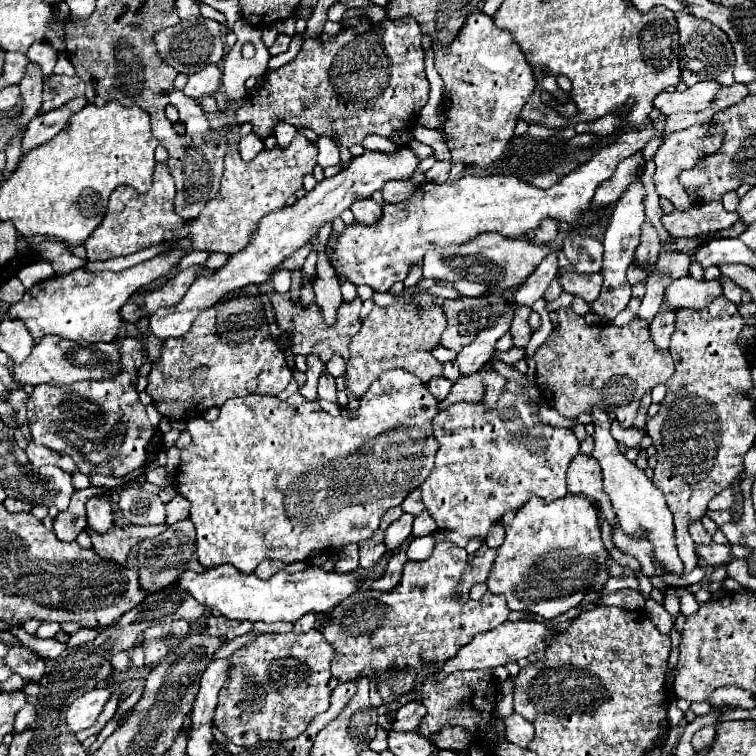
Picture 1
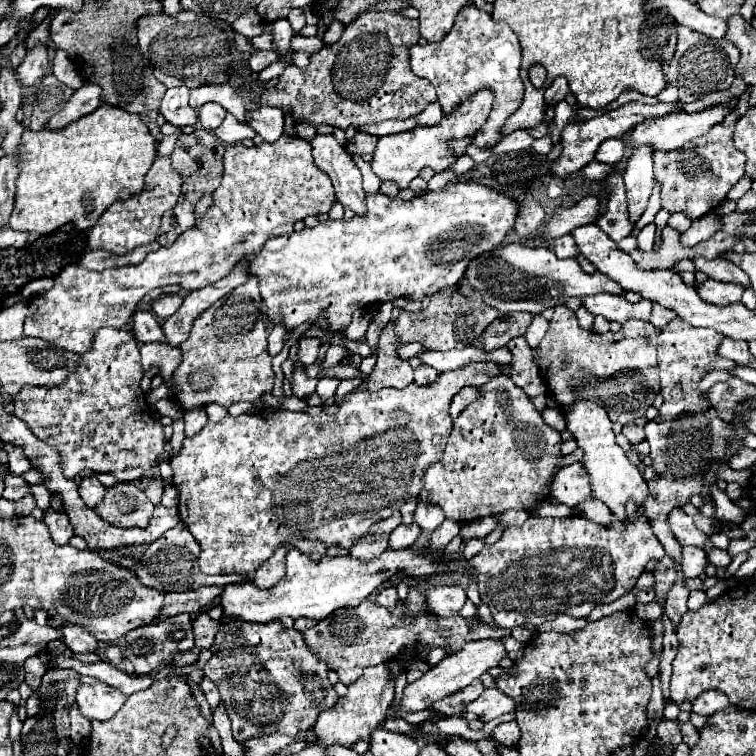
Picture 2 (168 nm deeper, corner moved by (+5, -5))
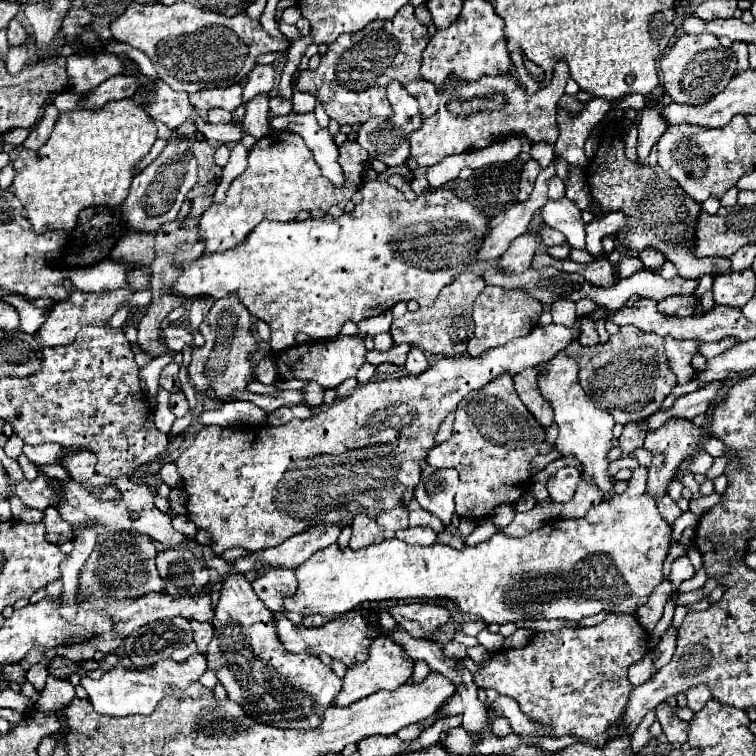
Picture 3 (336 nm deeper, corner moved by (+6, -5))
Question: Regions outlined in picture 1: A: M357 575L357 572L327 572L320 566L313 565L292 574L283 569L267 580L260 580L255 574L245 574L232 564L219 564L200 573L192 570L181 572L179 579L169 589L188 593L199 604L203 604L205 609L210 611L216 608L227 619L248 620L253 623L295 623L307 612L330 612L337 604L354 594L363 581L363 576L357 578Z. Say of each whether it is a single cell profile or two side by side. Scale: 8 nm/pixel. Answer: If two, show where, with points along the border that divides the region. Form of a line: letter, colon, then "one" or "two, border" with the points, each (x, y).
A: one

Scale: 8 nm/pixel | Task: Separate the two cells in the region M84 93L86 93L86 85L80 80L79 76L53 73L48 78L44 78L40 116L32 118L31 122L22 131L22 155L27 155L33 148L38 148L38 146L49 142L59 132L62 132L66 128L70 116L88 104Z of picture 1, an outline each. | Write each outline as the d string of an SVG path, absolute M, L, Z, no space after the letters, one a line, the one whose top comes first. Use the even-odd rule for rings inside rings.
M53 73L44 78L40 114L68 104L74 98L84 97L86 85L79 76L65 76Z
M86 97L74 98L60 108L49 110L32 118L22 131L22 155L27 155L33 148L38 148L38 146L52 140L54 136L66 128L70 116L87 104Z

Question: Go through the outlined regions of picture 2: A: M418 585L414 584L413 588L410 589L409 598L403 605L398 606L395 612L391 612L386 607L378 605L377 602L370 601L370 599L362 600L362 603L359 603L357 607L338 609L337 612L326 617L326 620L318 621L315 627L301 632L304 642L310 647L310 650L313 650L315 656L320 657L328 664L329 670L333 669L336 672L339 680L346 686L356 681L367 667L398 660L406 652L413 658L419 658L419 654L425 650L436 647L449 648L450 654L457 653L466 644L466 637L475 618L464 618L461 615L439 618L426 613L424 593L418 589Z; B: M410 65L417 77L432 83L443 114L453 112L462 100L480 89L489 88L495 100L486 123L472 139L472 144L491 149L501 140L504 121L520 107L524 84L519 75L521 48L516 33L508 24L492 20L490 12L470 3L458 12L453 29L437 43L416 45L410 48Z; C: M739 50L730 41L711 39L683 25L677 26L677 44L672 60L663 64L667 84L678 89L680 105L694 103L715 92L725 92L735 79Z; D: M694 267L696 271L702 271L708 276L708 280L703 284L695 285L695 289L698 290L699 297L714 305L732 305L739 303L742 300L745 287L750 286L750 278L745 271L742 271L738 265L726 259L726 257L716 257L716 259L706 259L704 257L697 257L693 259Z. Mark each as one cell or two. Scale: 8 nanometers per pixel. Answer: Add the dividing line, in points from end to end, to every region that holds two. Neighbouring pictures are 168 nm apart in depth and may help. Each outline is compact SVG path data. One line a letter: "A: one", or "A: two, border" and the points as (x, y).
A: one
B: one
C: one
D: two, border (709, 278), (724, 282), (735, 282), (744, 288)

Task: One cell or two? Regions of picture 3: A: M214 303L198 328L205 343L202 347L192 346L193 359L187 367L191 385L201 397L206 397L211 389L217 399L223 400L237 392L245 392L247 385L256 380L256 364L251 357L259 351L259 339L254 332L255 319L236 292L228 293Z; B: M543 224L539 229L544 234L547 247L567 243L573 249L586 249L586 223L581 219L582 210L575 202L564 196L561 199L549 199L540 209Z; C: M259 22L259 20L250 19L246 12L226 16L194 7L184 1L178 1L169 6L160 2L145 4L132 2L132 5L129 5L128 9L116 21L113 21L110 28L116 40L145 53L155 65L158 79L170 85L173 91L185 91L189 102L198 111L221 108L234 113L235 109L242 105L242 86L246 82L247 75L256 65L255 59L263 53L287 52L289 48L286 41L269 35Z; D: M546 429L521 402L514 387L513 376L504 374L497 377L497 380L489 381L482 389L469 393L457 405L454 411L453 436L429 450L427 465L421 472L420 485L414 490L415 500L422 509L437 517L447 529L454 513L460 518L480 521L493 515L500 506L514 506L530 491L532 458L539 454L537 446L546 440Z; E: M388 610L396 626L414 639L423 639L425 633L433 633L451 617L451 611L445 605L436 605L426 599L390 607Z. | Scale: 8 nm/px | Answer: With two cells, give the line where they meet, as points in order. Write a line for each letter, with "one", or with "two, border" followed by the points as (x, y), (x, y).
A: one
B: two, border (543, 223), (558, 230), (566, 240)
C: two, border (241, 86), (230, 84), (223, 87), (201, 88), (188, 94)
D: two, border (427, 465), (456, 470), (457, 489), (453, 498), (456, 512)
E: one

